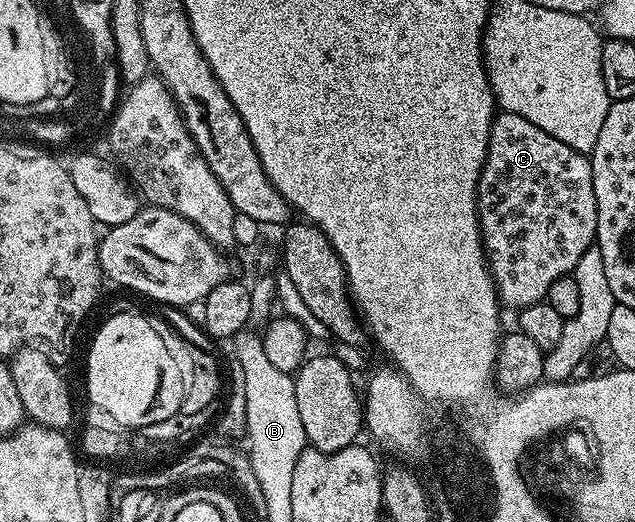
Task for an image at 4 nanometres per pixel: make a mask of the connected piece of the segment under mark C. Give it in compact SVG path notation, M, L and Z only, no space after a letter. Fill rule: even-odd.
M506 112L496 113L489 132L487 159L479 177L479 194L475 197L475 206L479 209L479 233L483 235L487 267L491 269L491 278L495 281L495 291L499 294L500 303L506 309L508 306L512 312L524 310L529 304L544 301L553 280L568 277L574 271L577 260L581 260L581 256L585 256L585 252L592 249L595 242L597 200L593 196L593 172L591 171L590 157L569 148L569 144L561 144L561 140L557 140L557 136L549 136L549 132L541 132L541 128L537 128L537 124L529 124L529 120L525 120L525 116L517 116Z

